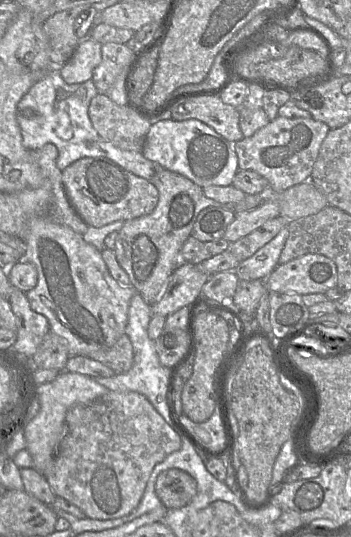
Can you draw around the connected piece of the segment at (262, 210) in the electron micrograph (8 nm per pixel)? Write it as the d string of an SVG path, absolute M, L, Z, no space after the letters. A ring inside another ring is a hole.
M263 201L253 210L235 213L235 218L227 227L223 238L229 243L233 243L259 228L267 220L279 215L280 206L278 202Z

